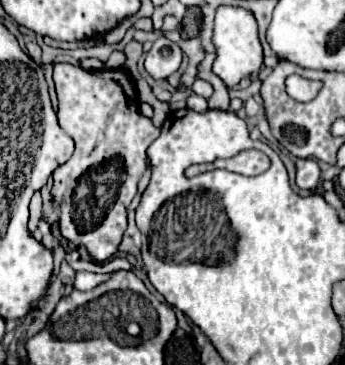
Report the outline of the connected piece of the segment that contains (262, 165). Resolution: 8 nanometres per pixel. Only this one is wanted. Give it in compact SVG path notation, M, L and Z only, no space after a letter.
M245 150L245 152L239 152L233 158L215 160L211 164L193 166L195 174L207 172L207 170L215 170L215 168L225 168L225 170L231 170L231 172L237 172L237 174L245 174L245 176L257 176L257 174L261 174L261 172L265 172L269 168L269 158L263 152L259 152L259 150Z

